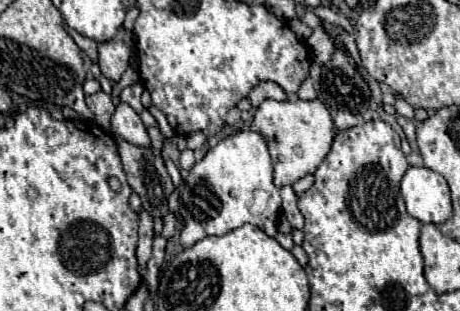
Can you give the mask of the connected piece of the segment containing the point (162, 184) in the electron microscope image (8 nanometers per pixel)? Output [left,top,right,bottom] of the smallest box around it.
[114,135,174,217]

